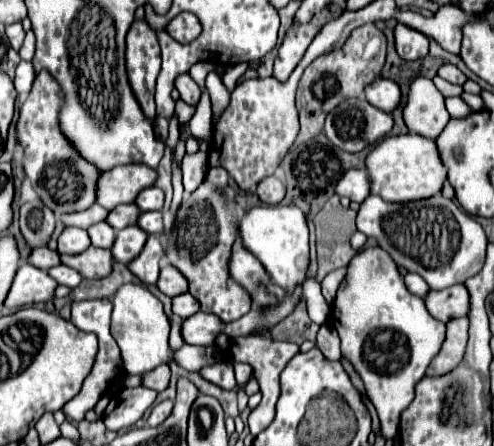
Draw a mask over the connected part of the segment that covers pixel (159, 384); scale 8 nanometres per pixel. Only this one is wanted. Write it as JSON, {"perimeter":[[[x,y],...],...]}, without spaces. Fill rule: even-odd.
{"perimeter":[[[158,365],[152,371],[142,375],[142,385],[148,389],[154,389],[154,391],[166,389],[168,381],[170,381],[170,367],[168,365]]]}

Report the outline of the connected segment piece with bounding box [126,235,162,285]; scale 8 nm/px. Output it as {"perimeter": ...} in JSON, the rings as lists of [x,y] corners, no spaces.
{"perimeter":[[[148,235],[148,241],[146,241],[142,253],[136,259],[132,259],[126,267],[144,285],[154,285],[154,281],[158,281],[160,259],[162,259],[162,243],[160,243],[160,239],[156,235]]]}

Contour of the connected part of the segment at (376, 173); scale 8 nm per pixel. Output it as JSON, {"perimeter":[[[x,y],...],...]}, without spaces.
{"perimeter":[[[414,133],[384,137],[366,155],[366,169],[370,177],[370,193],[376,193],[390,203],[406,203],[432,197],[434,193],[440,193],[446,181],[446,167],[442,161],[438,161],[438,149],[434,141]]]}

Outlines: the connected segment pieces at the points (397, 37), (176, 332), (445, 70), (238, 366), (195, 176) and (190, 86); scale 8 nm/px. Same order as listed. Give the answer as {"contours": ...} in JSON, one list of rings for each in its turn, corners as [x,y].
{"contours":[[[[406,25],[394,27],[394,43],[396,43],[396,53],[404,61],[424,59],[428,55],[428,43],[430,43],[428,37]]],[[[181,319],[171,321],[170,326],[169,345],[172,350],[177,350],[185,344],[181,336]]],[[[448,63],[438,69],[438,77],[446,79],[446,81],[450,81],[450,83],[456,83],[456,85],[462,85],[462,83],[466,81],[466,75],[464,75],[458,67],[448,65]]],[[[234,363],[234,373],[236,373],[236,383],[244,385],[252,375],[252,367],[248,363]]],[[[196,151],[196,153],[186,153],[182,159],[182,183],[186,193],[192,193],[202,181],[204,181],[204,161],[206,161],[206,153],[204,151]]],[[[182,73],[176,77],[174,87],[180,93],[180,99],[186,101],[188,105],[196,105],[200,101],[200,87],[192,81],[192,77],[188,73]]]]}

